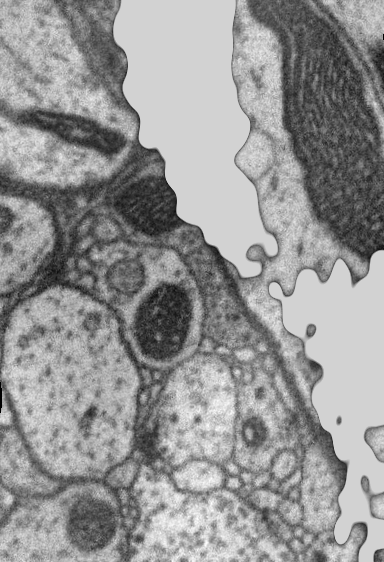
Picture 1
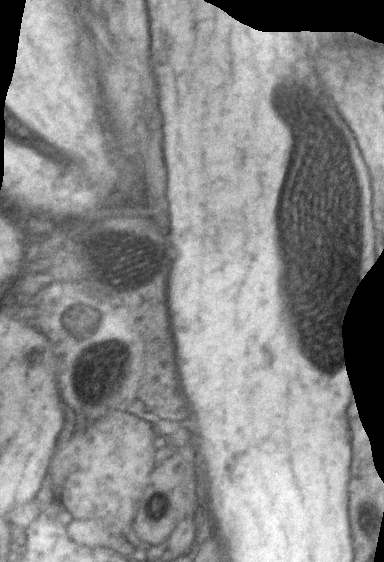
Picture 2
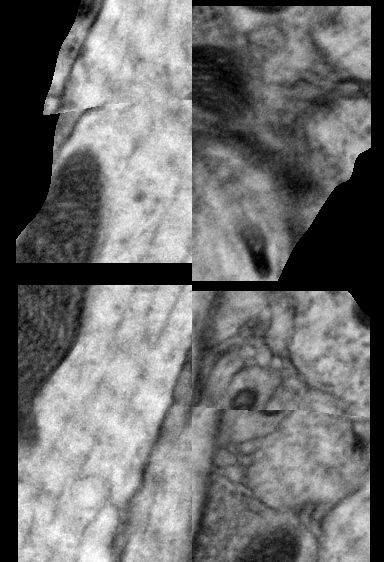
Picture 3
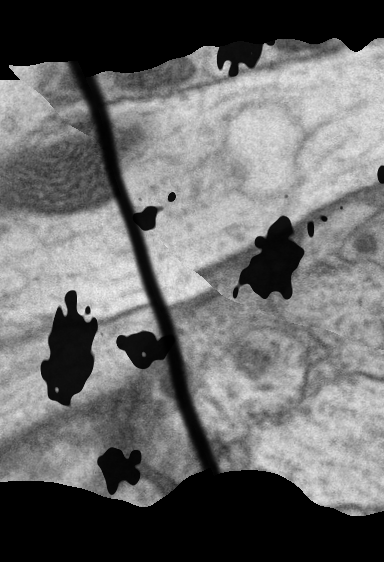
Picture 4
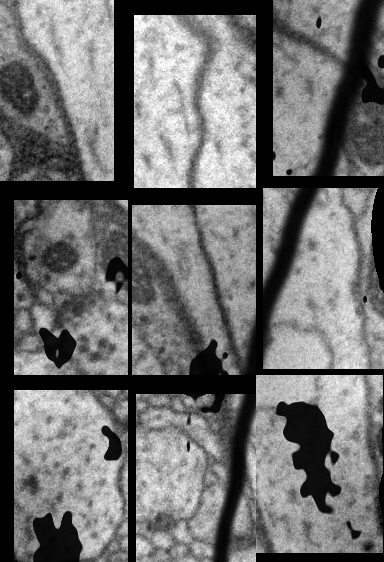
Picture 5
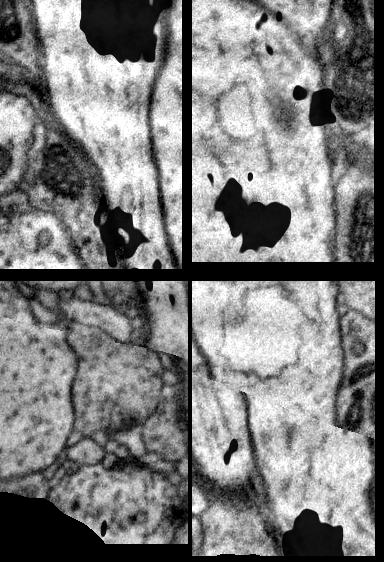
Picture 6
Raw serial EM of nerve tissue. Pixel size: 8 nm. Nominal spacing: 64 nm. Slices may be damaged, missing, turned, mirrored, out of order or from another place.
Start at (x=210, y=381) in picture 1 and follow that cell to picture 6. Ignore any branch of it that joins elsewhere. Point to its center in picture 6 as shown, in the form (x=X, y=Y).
(x=119, y=384)

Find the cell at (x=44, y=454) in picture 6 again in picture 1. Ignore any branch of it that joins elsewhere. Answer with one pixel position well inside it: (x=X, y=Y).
(x=74, y=386)

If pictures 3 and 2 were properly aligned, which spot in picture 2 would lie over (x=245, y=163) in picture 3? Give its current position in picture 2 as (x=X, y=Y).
(x=54, y=195)

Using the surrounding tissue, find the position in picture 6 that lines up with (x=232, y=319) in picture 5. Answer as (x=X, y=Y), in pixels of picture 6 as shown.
(x=169, y=230)

